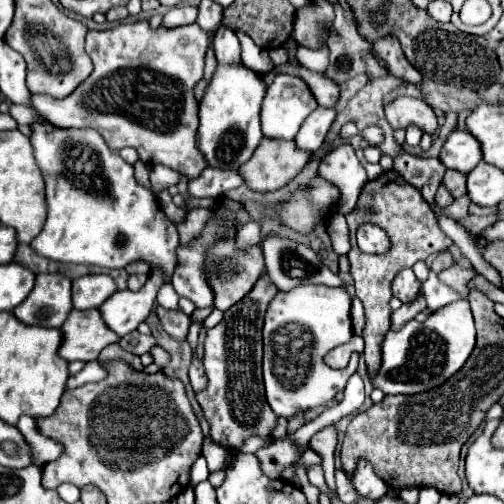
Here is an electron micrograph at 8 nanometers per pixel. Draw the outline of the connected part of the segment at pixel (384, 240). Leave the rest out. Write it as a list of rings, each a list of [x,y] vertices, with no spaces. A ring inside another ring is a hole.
[[[362,224],[358,228],[358,246],[362,252],[382,254],[388,250],[390,240],[382,228],[378,228],[374,224]]]

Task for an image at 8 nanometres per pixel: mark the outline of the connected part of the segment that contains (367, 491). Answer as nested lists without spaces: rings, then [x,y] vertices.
[[[358,462],[358,468],[352,474],[352,486],[360,496],[366,496],[370,500],[380,500],[388,492],[386,482],[374,474],[368,462]]]

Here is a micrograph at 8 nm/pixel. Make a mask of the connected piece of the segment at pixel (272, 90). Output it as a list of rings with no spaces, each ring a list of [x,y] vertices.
[[[278,74],[278,78],[272,82],[272,86],[268,86],[266,96],[262,100],[262,110],[260,110],[262,134],[272,140],[294,140],[302,122],[306,120],[306,116],[310,112],[316,110],[316,106],[318,104],[314,100],[312,92],[308,90],[308,86],[304,86],[304,82],[300,78]]]

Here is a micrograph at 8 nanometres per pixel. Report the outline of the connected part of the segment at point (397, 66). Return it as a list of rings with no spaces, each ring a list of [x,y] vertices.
[[[396,36],[378,38],[374,42],[374,46],[376,46],[376,52],[380,54],[380,58],[386,62],[390,74],[394,74],[406,82],[420,82],[422,80],[420,72],[406,60]]]

